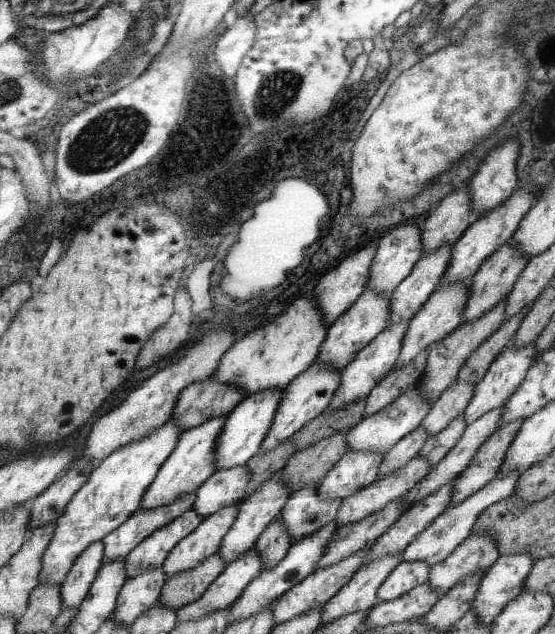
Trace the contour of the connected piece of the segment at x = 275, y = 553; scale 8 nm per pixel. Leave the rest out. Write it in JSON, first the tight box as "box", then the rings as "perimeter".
{"box":[254,516,291,570],"perimeter":[[[278,516],[260,535],[254,549],[260,550],[260,557],[263,557],[263,568],[269,570],[284,559],[291,544],[289,534]]]}

